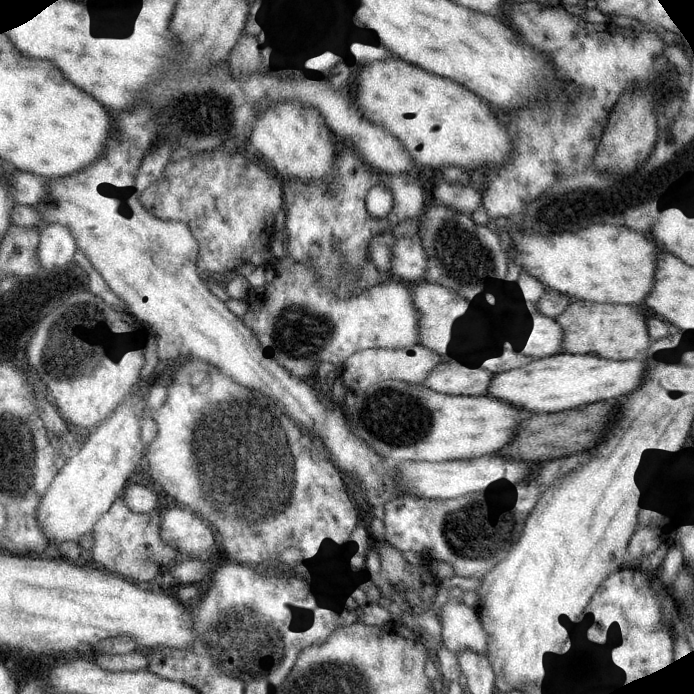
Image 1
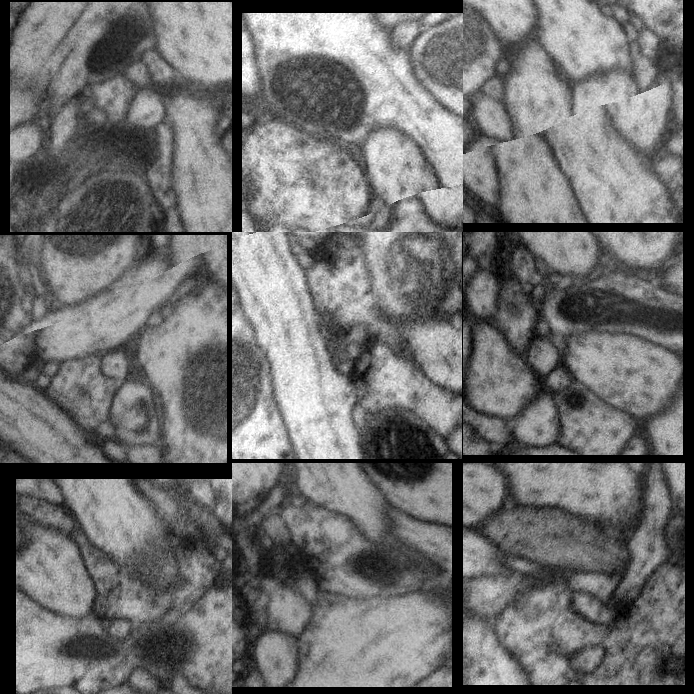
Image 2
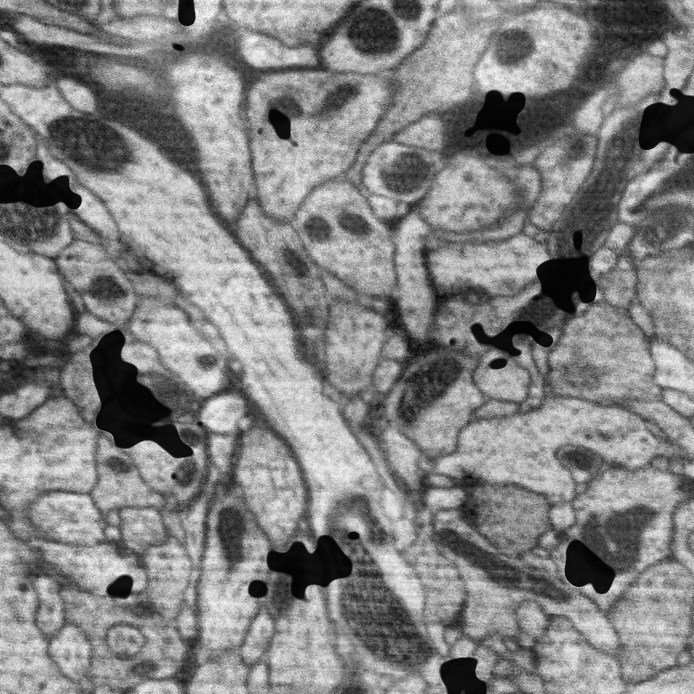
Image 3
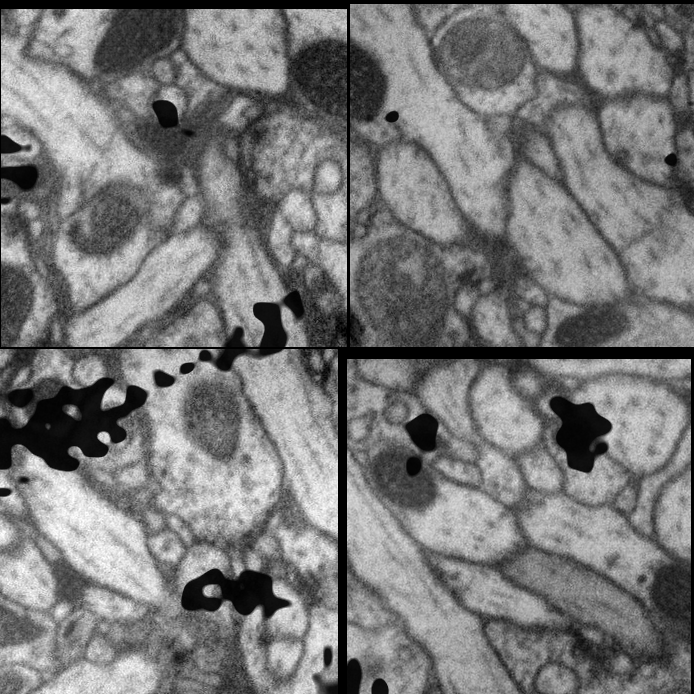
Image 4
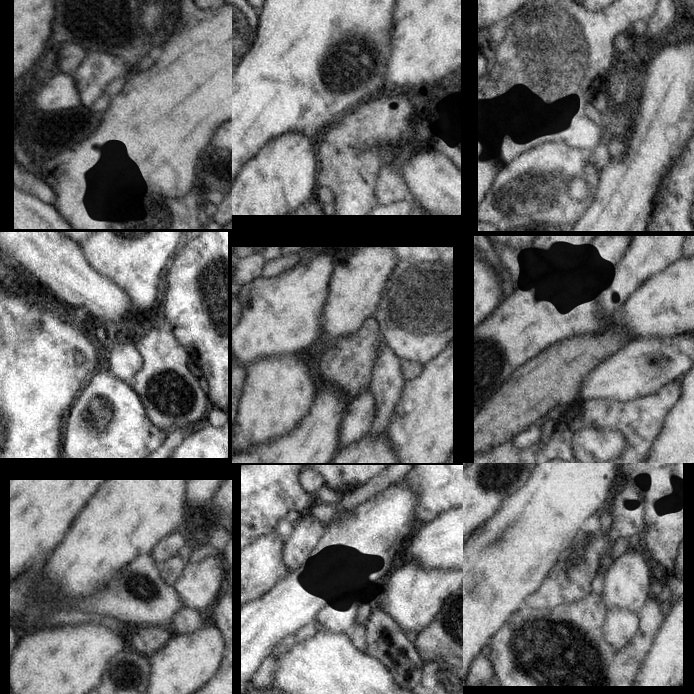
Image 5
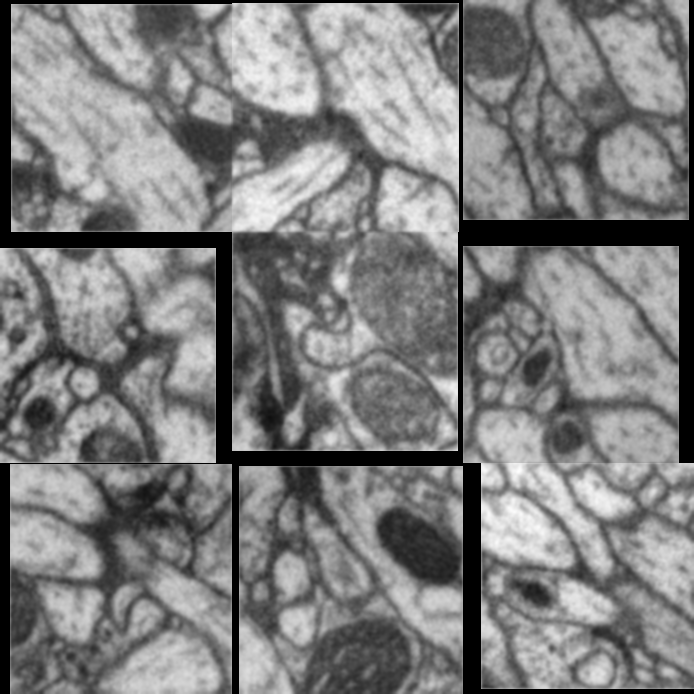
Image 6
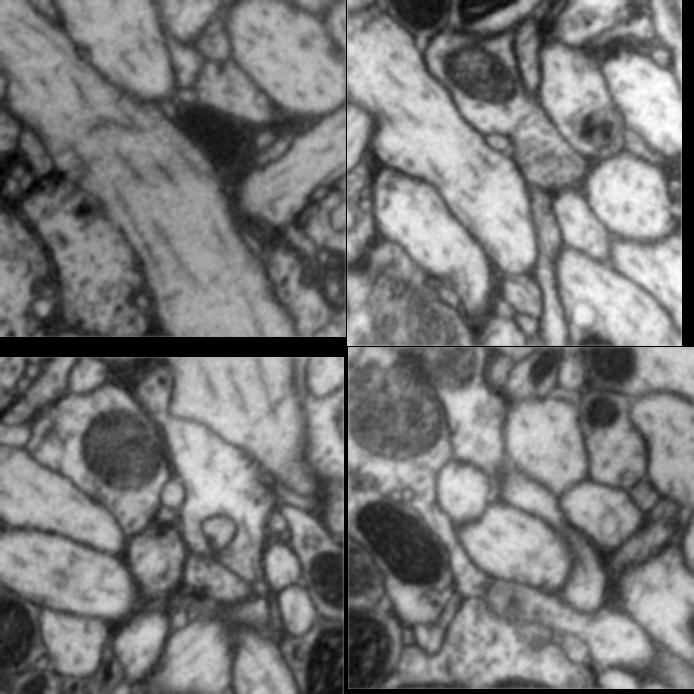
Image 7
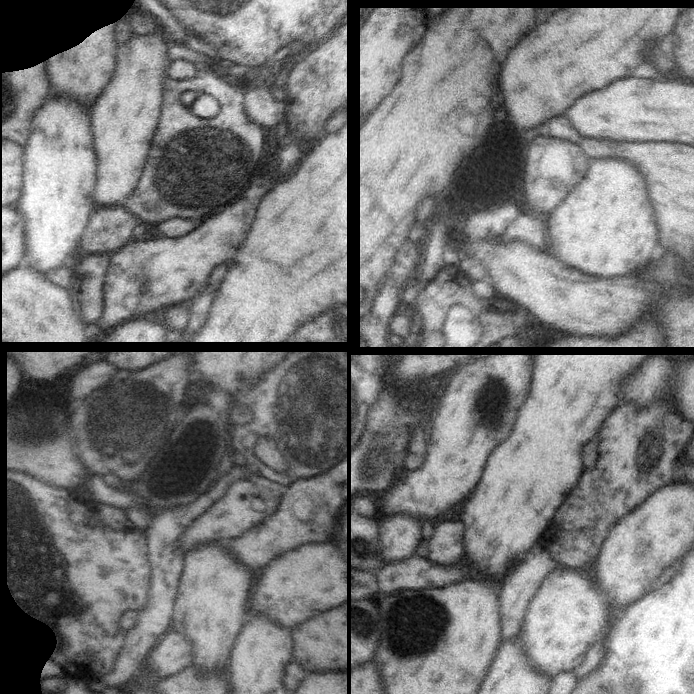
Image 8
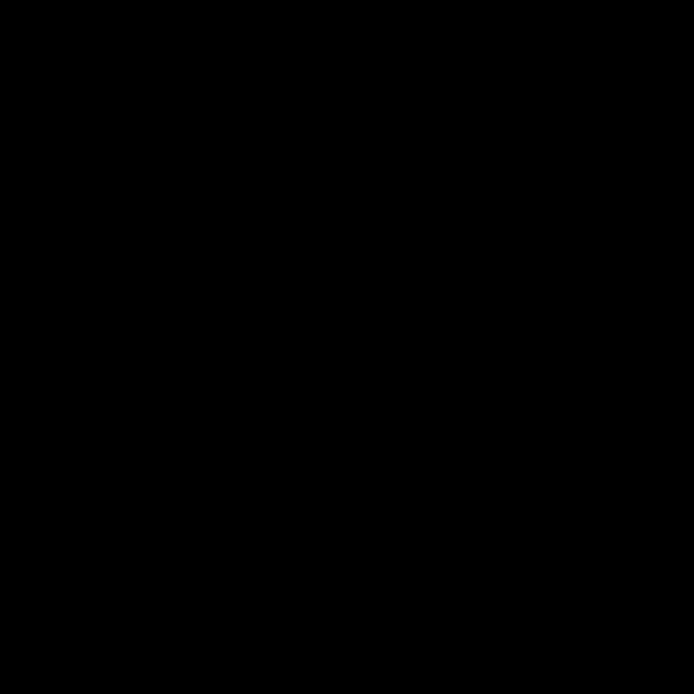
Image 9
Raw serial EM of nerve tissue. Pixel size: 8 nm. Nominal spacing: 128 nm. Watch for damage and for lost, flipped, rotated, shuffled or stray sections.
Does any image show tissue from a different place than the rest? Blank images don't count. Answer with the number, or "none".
3

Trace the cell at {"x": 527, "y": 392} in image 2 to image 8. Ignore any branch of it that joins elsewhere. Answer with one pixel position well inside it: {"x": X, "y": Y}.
{"x": 313, "y": 576}

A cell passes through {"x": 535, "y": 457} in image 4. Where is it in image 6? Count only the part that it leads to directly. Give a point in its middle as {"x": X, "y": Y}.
{"x": 590, "y": 488}

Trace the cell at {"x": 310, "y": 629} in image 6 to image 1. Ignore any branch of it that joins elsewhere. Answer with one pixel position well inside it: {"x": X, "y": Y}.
{"x": 478, "y": 674}

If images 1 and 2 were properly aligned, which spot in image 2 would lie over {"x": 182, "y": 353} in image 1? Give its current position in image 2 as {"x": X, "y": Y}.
{"x": 213, "y": 262}

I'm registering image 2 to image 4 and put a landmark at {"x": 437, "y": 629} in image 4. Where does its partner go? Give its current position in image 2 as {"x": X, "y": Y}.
{"x": 441, "y": 606}

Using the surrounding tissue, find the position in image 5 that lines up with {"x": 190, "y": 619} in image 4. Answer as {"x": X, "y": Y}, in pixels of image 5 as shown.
{"x": 270, "y": 619}

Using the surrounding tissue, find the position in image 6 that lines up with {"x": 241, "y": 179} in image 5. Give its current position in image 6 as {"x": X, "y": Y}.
{"x": 446, "y": 198}

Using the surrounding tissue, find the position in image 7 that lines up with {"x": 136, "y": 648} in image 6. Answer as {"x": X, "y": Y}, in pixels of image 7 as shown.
{"x": 134, "y": 662}

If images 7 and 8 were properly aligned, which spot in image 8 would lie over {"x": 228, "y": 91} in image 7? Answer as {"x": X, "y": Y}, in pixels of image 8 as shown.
{"x": 550, "y": 156}

